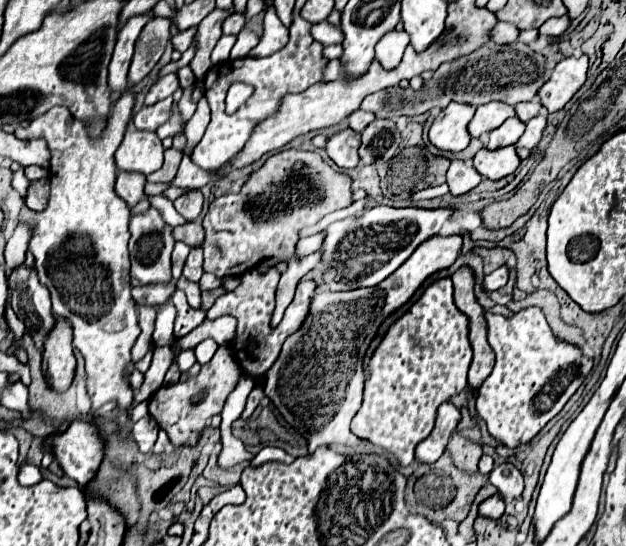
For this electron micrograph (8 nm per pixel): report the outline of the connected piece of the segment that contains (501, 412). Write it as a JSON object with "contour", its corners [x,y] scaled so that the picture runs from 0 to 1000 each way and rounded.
{"contour":[[[837,564],[815,582],[780,571],[780,619],[783,619],[780,626],[792,648],[792,667],[789,667],[783,689],[764,711],[767,722],[760,729],[760,755],[764,755],[764,766],[770,766],[776,773],[780,791],[799,813],[805,813],[812,821],[827,821],[834,813],[843,813],[901,747],[901,740],[911,733],[911,725],[920,718],[920,711],[942,685],[949,659],[942,652],[933,652],[933,645],[920,630],[914,630],[901,619],[891,619],[882,608],[869,571],[863,564]]]}

